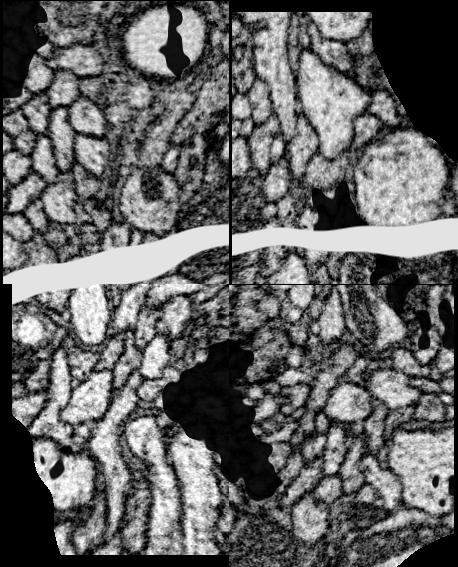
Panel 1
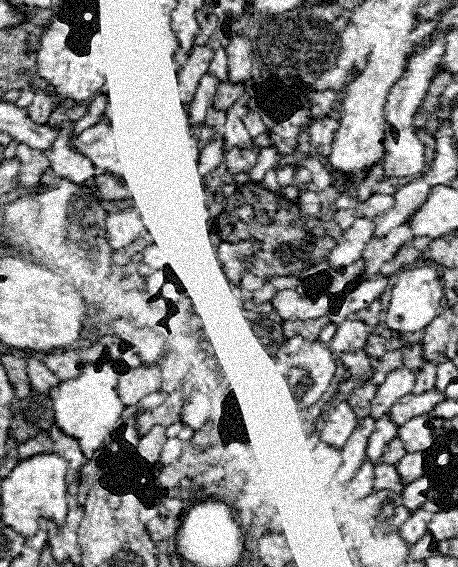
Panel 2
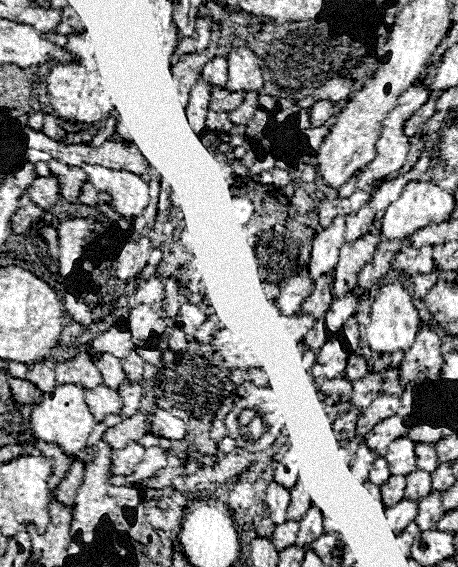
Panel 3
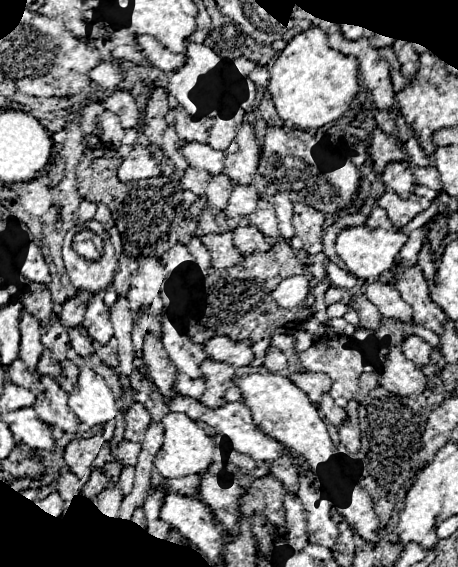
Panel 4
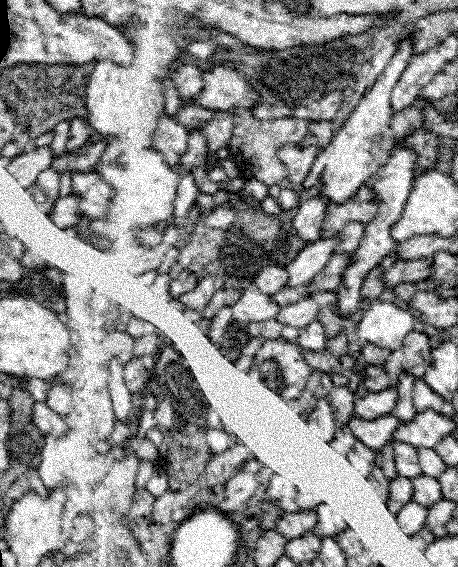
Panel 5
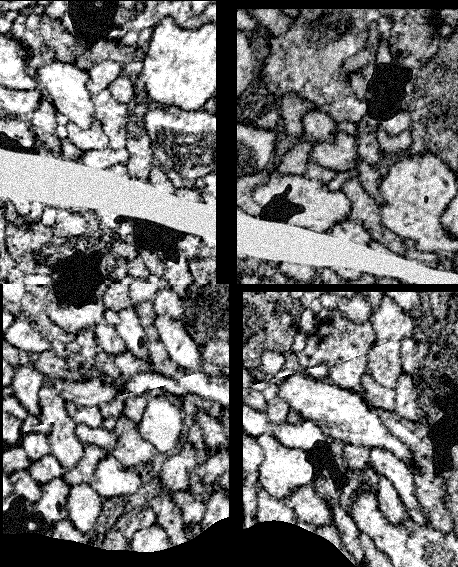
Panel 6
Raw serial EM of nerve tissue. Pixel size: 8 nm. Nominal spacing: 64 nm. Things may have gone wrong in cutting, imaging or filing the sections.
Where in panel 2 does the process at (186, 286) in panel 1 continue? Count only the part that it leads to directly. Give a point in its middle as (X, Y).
(291, 306)

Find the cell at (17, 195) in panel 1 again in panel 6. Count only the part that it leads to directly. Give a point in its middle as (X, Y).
(27, 385)

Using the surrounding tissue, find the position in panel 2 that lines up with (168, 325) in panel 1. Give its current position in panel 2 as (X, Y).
(332, 264)

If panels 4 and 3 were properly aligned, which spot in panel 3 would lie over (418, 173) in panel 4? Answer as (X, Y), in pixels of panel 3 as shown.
(31, 183)

